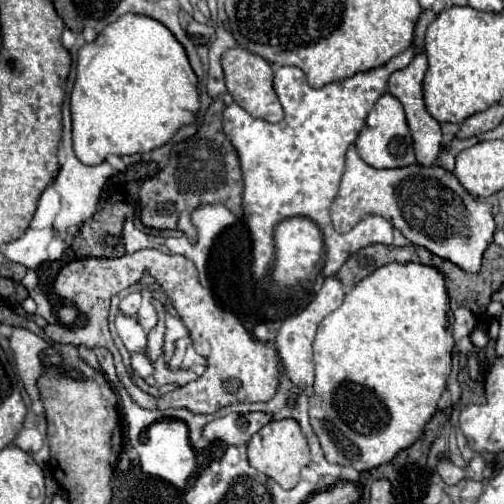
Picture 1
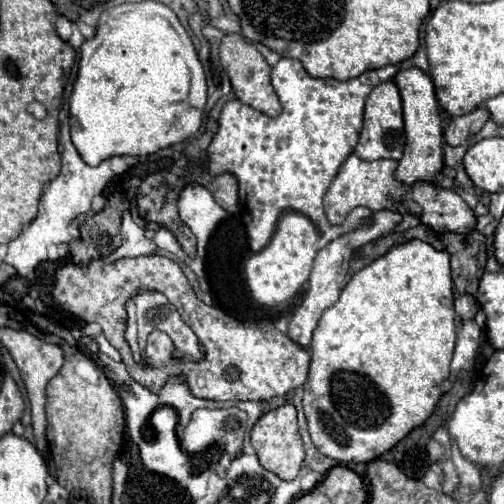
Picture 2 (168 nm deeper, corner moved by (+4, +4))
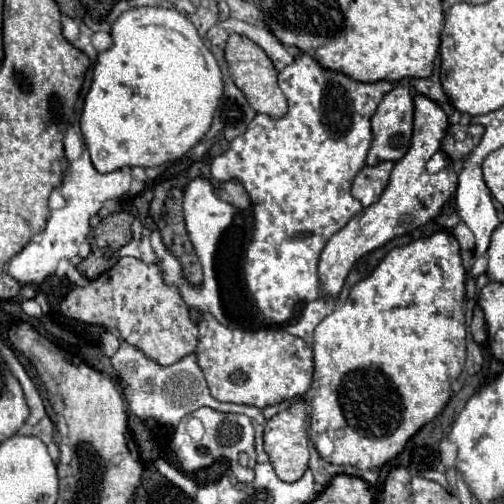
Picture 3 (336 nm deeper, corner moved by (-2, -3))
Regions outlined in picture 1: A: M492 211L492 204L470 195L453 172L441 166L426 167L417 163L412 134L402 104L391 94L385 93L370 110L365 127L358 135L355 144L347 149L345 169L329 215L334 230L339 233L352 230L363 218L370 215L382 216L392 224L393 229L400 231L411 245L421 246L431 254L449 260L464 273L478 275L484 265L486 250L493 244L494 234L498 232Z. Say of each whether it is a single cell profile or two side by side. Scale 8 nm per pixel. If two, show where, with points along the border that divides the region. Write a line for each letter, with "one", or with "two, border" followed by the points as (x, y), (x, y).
A: two, border (355, 144), (357, 153), (368, 164), (376, 168), (401, 167), (410, 163), (416, 163)

